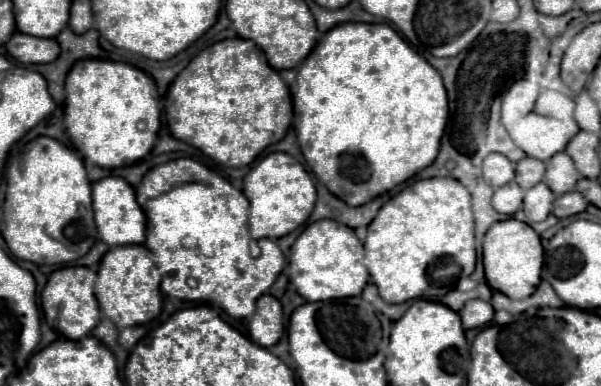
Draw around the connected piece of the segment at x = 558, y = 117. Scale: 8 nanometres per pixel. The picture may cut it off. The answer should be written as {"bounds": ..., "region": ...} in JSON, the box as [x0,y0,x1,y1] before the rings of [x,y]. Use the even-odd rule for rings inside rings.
{"bounds":[500,78,578,160],"region":[[[520,78],[508,86],[502,98],[502,116],[500,122],[504,124],[510,138],[516,142],[518,148],[522,148],[528,156],[538,160],[548,160],[554,154],[562,152],[566,148],[566,142],[578,134],[578,124],[574,120],[574,100],[562,92],[554,92],[548,88],[542,88],[538,84],[528,84],[528,80]],[[524,88],[530,92],[524,102]]]}

